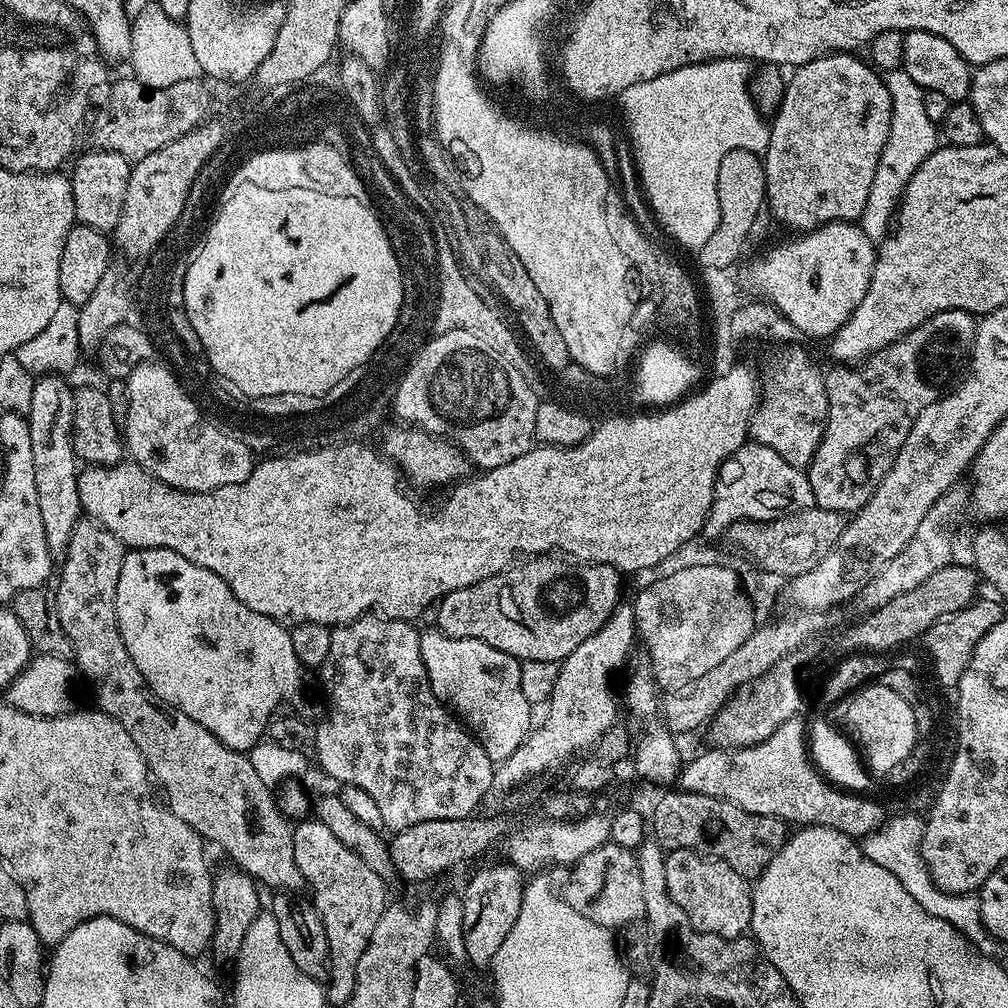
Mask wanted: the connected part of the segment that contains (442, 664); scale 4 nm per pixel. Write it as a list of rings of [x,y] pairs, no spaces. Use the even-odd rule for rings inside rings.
[[[429,626],[428,629],[420,632],[420,645],[428,681],[440,703],[451,709],[471,729],[493,765],[510,758],[510,754],[514,754],[514,750],[522,746],[522,742],[534,727],[534,720],[532,721],[534,705],[526,700],[526,695],[523,693],[524,682],[520,677],[521,661],[474,638],[450,638],[435,626]]]

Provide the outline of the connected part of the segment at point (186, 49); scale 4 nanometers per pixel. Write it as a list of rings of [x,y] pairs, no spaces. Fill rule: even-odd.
[[[159,3],[147,4],[135,13],[132,23],[131,75],[147,88],[174,86],[174,82],[194,80],[201,75],[187,27],[177,17],[166,14]]]

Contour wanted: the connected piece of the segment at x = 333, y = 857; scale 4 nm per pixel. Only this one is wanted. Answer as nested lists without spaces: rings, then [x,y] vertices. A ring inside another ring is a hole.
[[[301,819],[292,829],[292,837],[294,838],[294,862],[298,862],[298,870],[302,874],[307,891],[312,891],[310,902],[315,906],[316,913],[322,918],[324,929],[326,930],[326,938],[330,942],[330,958],[328,961],[330,962],[332,969],[328,972],[328,979],[326,981],[328,1003],[332,1006],[342,1006],[350,998],[350,994],[354,994],[354,982],[356,981],[358,958],[362,958],[362,950],[366,950],[366,942],[370,942],[370,933],[374,931],[374,925],[378,923],[378,918],[382,918],[382,910],[386,906],[386,899],[384,900],[384,888],[386,888],[386,882],[378,874],[374,874],[374,870],[370,870],[370,866],[366,866],[366,862],[362,862],[362,858],[358,858],[358,854],[354,850],[350,850],[350,846],[342,846],[342,842],[338,842],[338,837],[334,835],[327,826],[322,826],[322,822],[318,819]]]

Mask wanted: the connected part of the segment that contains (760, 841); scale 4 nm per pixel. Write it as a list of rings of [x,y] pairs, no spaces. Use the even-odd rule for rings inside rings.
[[[668,790],[665,792],[668,792],[665,796],[657,798],[656,805],[652,808],[652,816],[650,812],[651,835],[665,850],[674,848],[699,850],[701,853],[711,854],[713,857],[724,860],[731,868],[738,870],[738,874],[755,878],[764,871],[767,864],[774,858],[774,854],[778,854],[778,850],[782,850],[782,846],[790,839],[789,825],[773,816],[750,814],[730,802],[710,798],[706,794],[683,790]]]

